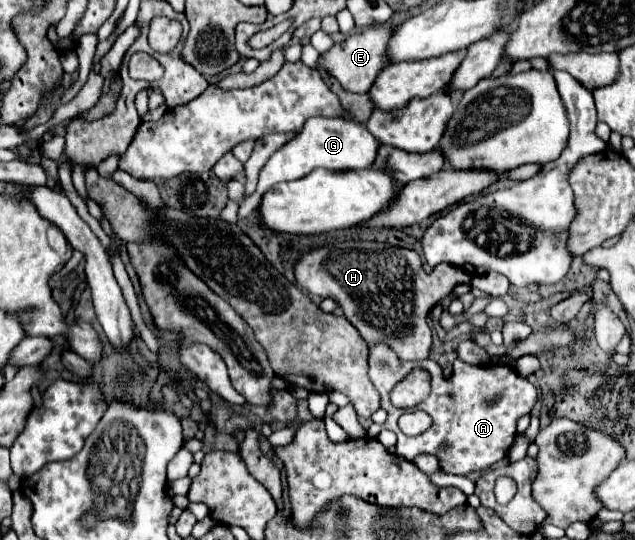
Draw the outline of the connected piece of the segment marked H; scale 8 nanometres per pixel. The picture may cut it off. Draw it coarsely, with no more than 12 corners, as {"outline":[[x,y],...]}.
{"outline":[[351,241],[295,279],[333,299],[369,347],[427,359],[431,307],[471,275]]}

